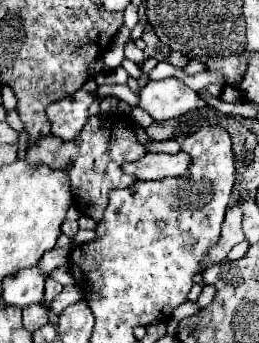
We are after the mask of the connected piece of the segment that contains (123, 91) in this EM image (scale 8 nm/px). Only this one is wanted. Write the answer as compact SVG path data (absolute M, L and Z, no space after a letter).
M101 85L97 88L97 95L103 97L106 96L115 96L120 100L125 101L131 107L135 107L138 104L139 97L134 94L128 87L125 85Z

